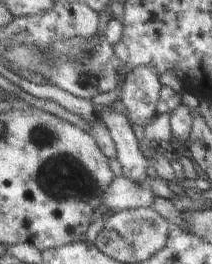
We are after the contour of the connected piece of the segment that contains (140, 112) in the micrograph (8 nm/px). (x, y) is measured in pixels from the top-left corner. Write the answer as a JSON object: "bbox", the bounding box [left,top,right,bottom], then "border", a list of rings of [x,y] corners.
{"bbox":[122,66,163,127],"border":[[[135,66],[124,77],[122,103],[131,125],[145,127],[158,114],[157,103],[163,89],[157,71],[152,67]]]}

